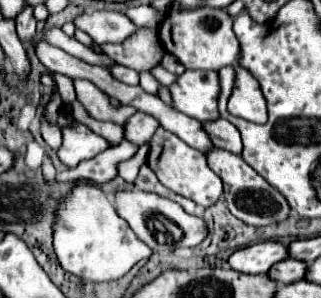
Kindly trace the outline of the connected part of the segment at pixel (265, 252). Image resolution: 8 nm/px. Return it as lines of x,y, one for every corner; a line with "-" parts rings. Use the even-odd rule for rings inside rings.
262,241
230,255
232,269
242,273
268,273
272,265
288,259
288,247
280,241

